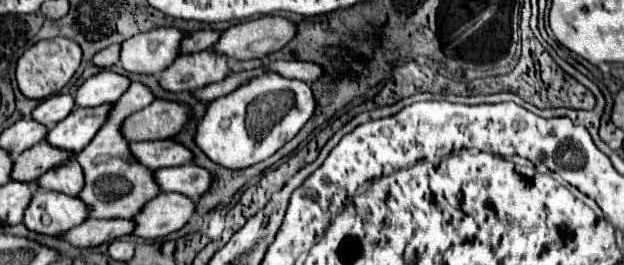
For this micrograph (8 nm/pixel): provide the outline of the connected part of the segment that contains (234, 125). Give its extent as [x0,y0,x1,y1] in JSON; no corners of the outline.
[194,73,314,169]

